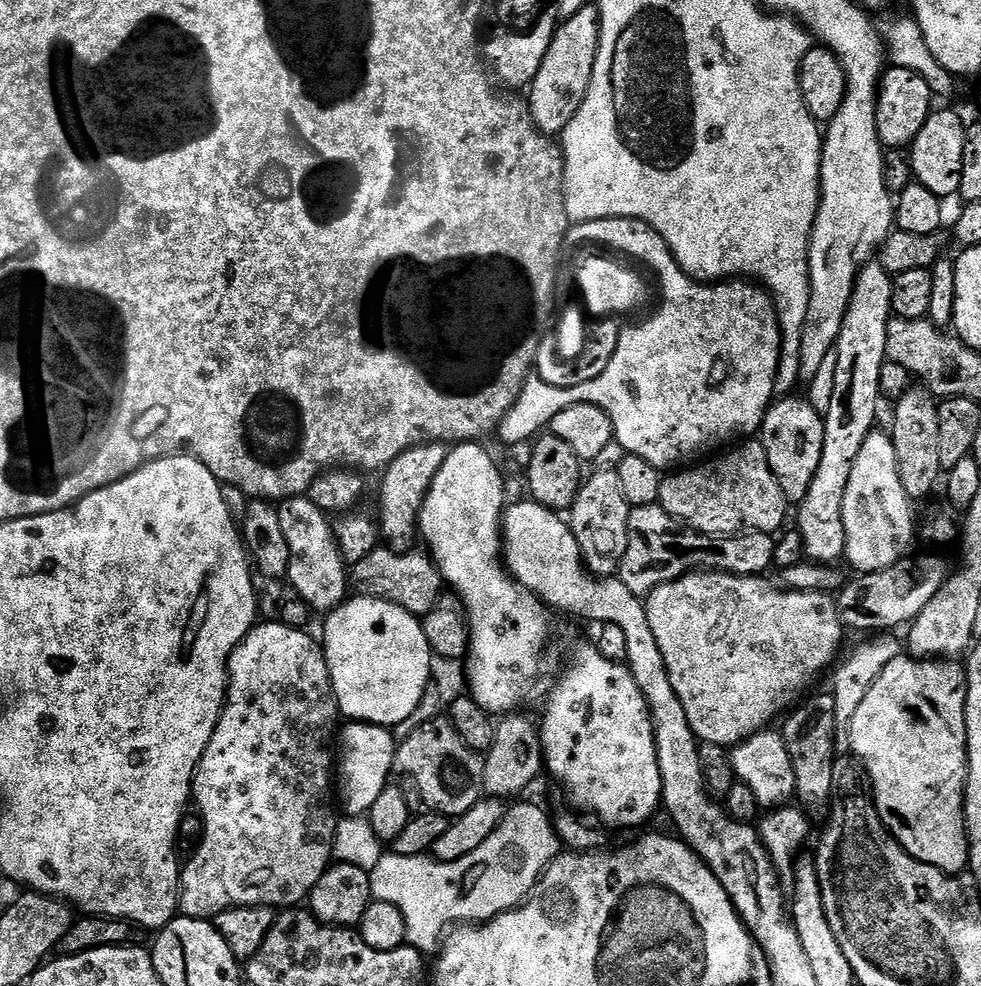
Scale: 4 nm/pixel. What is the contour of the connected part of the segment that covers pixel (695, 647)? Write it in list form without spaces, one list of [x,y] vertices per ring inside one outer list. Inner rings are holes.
[[[693,570],[674,582],[659,584],[647,596],[644,606],[646,618],[650,618],[650,630],[654,630],[654,639],[658,641],[658,650],[662,650],[662,658],[666,658],[666,670],[670,674],[670,686],[674,686],[674,694],[678,702],[682,702],[682,710],[686,710],[686,722],[690,722],[690,730],[697,741],[706,744],[717,744],[726,749],[749,740],[756,732],[765,731],[776,715],[787,713],[801,699],[800,691],[832,664],[832,659],[840,652],[840,643],[844,640],[846,629],[836,612],[836,601],[831,595],[823,592],[787,592],[777,588],[775,583],[764,581],[760,576],[735,576],[729,572],[711,570]]]

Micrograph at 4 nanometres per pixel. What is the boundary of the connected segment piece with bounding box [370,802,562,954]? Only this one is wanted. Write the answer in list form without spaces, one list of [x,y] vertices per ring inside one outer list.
[[[516,802],[504,814],[503,824],[496,827],[496,832],[466,858],[454,862],[442,862],[435,858],[423,856],[397,856],[385,854],[380,857],[378,866],[370,869],[370,886],[372,899],[390,902],[402,910],[406,922],[407,943],[418,949],[421,954],[435,953],[441,947],[446,933],[453,926],[475,926],[485,920],[493,920],[503,912],[518,908],[532,894],[540,880],[540,875],[548,868],[548,863],[561,851],[562,841],[556,834],[553,817],[547,816],[536,804]]]

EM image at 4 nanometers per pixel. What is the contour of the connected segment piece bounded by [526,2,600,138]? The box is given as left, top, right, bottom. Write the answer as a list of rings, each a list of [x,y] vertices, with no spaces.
[[[589,2],[585,8],[578,10],[578,14],[567,17],[557,27],[550,42],[550,50],[546,50],[546,58],[542,58],[542,70],[538,70],[533,78],[527,93],[529,96],[526,96],[534,122],[547,136],[559,137],[566,130],[566,126],[570,126],[574,114],[578,114],[590,90],[590,78],[594,74],[594,62],[598,58],[599,41],[600,10],[595,3]]]

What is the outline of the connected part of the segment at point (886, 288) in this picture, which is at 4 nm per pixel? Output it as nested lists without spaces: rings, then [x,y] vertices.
[[[869,262],[860,269],[850,294],[846,318],[836,339],[834,355],[834,390],[826,398],[823,409],[824,441],[822,459],[806,498],[795,509],[795,531],[804,543],[805,557],[814,564],[835,565],[845,559],[846,530],[842,522],[842,502],[846,498],[846,482],[854,470],[854,458],[862,450],[862,442],[877,427],[876,411],[880,408],[882,366],[888,359],[886,338],[892,315],[892,278],[879,262]]]

